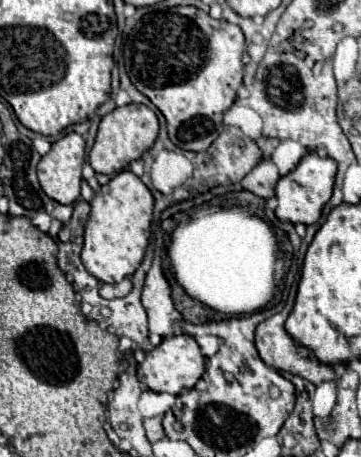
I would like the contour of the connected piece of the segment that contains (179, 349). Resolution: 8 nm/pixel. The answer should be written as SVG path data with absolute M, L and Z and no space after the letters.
M192 335L164 337L158 347L146 353L144 363L138 367L138 377L152 391L166 391L178 395L182 389L192 389L196 385L196 381L204 373L204 361L206 359L200 351L200 345Z

